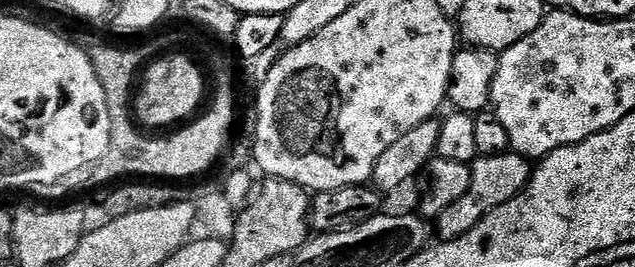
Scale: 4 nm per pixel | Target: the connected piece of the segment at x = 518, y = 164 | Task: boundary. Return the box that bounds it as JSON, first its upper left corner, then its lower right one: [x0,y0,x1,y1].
[433,152,533,242]

